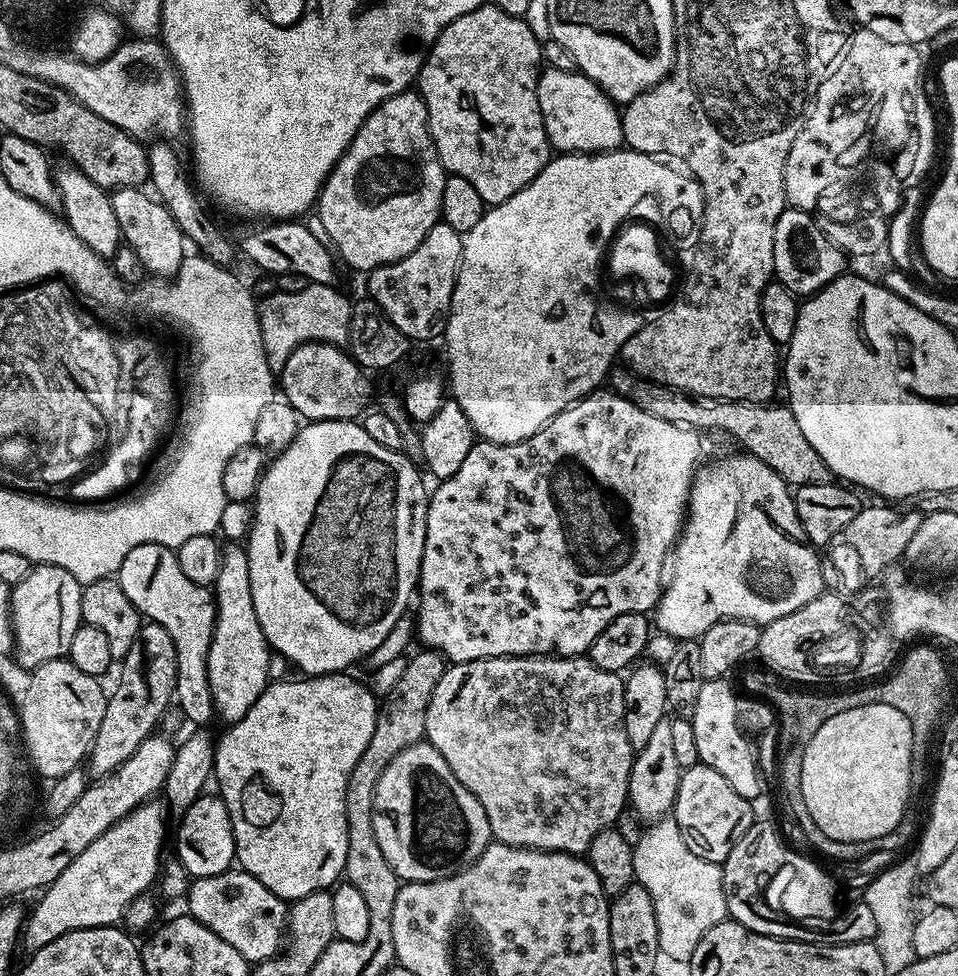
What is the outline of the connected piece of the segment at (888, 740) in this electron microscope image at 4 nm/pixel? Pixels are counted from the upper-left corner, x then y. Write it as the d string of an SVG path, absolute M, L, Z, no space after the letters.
M853 706L818 726L816 733L803 745L800 758L802 798L818 830L838 842L866 842L893 835L904 820L908 795L914 792L910 778L911 748L910 718L906 718L902 710L894 710L894 706Z

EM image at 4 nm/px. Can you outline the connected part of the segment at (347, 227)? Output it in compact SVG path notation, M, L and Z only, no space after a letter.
M409 90L400 92L394 98L390 98L386 102L379 104L366 118L366 122L362 122L358 134L352 139L350 146L344 151L340 161L332 167L332 172L328 175L324 189L320 191L318 215L332 239L331 247L334 249L335 255L339 257L341 261L344 259L350 267L357 268L361 274L367 274L371 272L372 269L382 266L383 264L398 262L402 258L406 258L406 254L410 254L417 248L422 242L422 238L426 238L428 231L440 220L442 186L444 185L445 175L444 164L441 162L440 156L436 152L436 147L432 141L432 136L428 132L428 111L426 110L423 100L420 99L419 91Z

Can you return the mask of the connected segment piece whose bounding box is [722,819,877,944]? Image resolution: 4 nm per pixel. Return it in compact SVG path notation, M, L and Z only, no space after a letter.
M757 819L750 826L750 830L746 830L742 838L738 838L734 850L730 850L730 854L724 859L722 865L724 897L728 907L728 916L737 920L742 926L746 926L754 934L773 936L779 940L797 940L811 944L853 944L859 940L871 941L877 933L877 926L870 907L863 902L857 902L845 916L844 913L837 915L836 920L829 922L828 928L820 928L820 932L815 932L815 930L808 932L808 928L800 928L800 924L780 923L771 917L772 912L768 912L768 908L760 904L760 884L768 884L764 876L772 876L770 874L772 864L768 864L768 860L772 860L772 848L780 852L780 848L785 844L779 836L779 830L770 821Z

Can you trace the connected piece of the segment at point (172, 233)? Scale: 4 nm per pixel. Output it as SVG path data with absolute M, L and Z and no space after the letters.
M124 187L117 188L111 193L112 205L114 206L114 212L118 216L118 222L121 230L124 234L123 241L138 254L138 258L142 259L145 273L148 273L151 277L157 279L171 279L175 277L177 271L179 271L182 261L186 255L186 239L181 232L177 222L175 222L170 211L165 205L156 199L153 195L149 196L142 192L143 189L139 187Z

